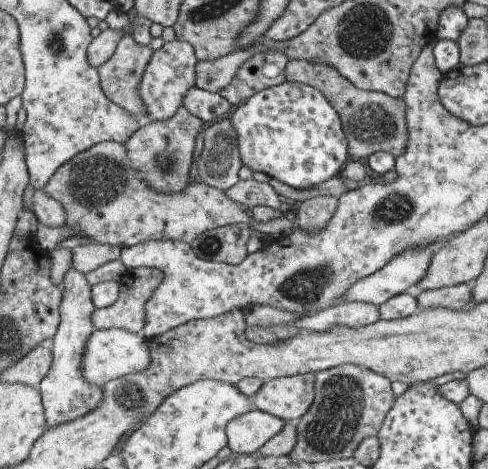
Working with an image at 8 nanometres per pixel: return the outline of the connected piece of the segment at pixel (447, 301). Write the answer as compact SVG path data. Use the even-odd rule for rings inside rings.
M460 283L451 287L440 287L419 292L416 296L419 310L425 308L464 309L471 302L472 283Z

